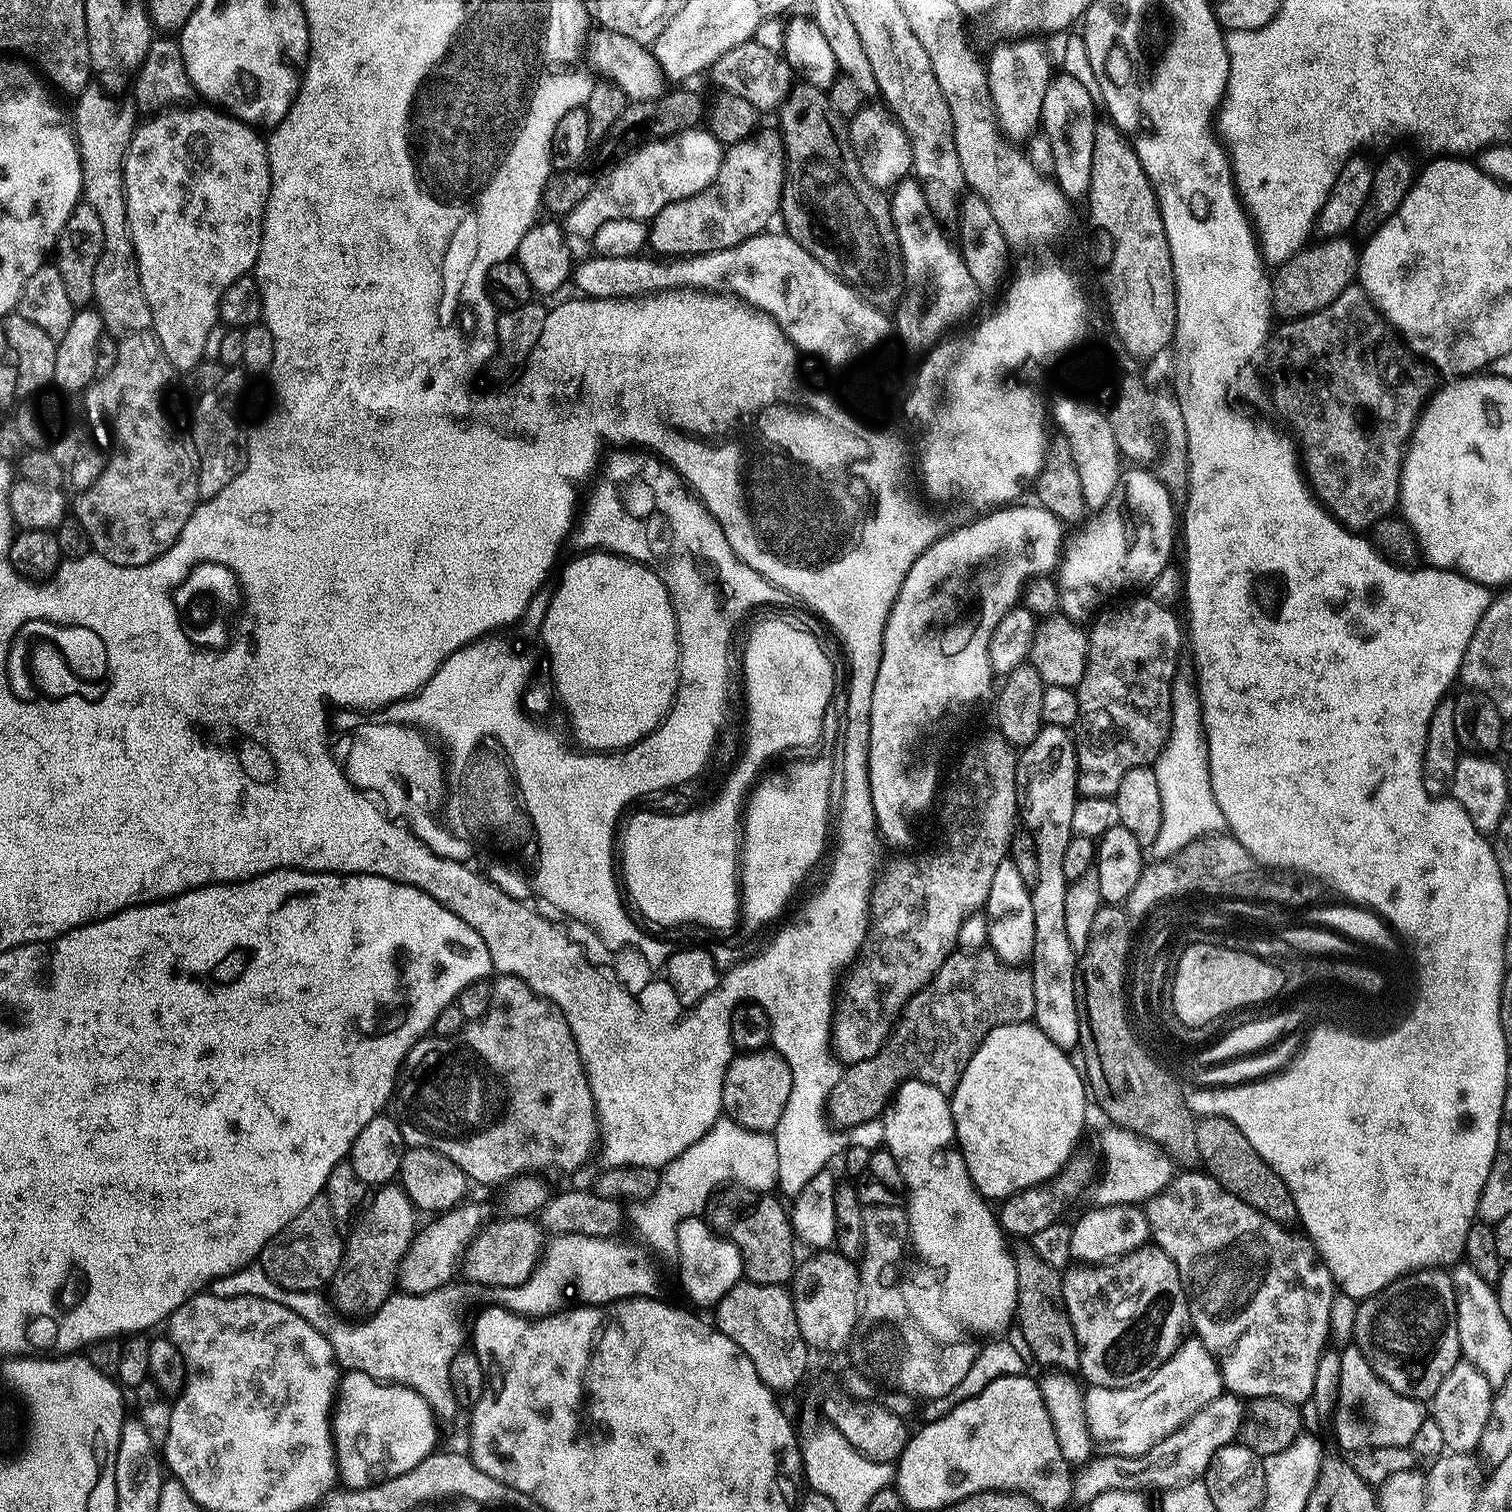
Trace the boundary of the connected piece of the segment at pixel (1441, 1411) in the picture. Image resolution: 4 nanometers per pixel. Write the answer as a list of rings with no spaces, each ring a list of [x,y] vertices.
[[[1461,1362],[1454,1366],[1454,1370],[1450,1370],[1450,1374],[1446,1374],[1442,1386],[1438,1386],[1432,1395],[1430,1416],[1437,1422],[1444,1445],[1449,1451],[1473,1453],[1479,1449],[1482,1432],[1493,1419],[1493,1395],[1494,1385],[1486,1382],[1484,1375],[1473,1364]]]

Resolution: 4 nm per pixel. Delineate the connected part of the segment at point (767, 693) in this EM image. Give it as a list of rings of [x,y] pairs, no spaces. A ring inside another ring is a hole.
[[[759,619],[754,626],[756,633],[751,638],[748,650],[748,662],[742,667],[742,678],[748,684],[748,700],[752,700],[751,751],[744,763],[731,778],[726,796],[722,796],[712,808],[705,812],[683,815],[676,813],[668,817],[641,815],[638,819],[638,832],[630,832],[630,848],[620,853],[619,866],[626,874],[628,888],[631,889],[631,907],[644,911],[652,921],[672,924],[676,920],[701,920],[704,924],[716,924],[716,928],[728,930],[728,924],[734,923],[734,914],[738,910],[738,890],[735,888],[733,869],[733,847],[735,837],[735,819],[742,807],[741,793],[751,780],[757,764],[773,752],[775,748],[798,744],[812,744],[816,732],[820,732],[820,716],[824,716],[824,704],[828,704],[828,692],[832,692],[832,668],[820,652],[821,637],[804,636],[796,628],[788,628],[786,622],[772,622]]]

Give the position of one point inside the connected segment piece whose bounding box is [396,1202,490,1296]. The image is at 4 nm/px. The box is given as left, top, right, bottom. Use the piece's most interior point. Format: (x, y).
(434, 1257)

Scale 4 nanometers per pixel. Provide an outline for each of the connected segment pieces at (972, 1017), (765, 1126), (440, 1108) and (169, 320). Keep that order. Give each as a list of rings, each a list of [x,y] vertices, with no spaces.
[[[953,950],[936,971],[936,977],[923,990],[910,997],[902,1015],[895,1021],[892,1035],[884,1041],[878,1054],[843,1069],[840,1082],[829,1101],[831,1123],[836,1126],[841,1124],[844,1130],[849,1130],[877,1119],[887,1109],[896,1089],[905,1080],[921,1080],[951,1094],[958,1086],[970,1058],[990,1034],[990,1030],[1003,1024],[1023,1024],[1031,1021],[1035,1014],[1034,982],[1027,967],[1007,964],[991,950]]]
[[[761,1050],[740,1054],[729,1064],[722,1086],[723,1111],[727,1119],[740,1124],[747,1132],[775,1133],[790,1098],[790,1066],[775,1051]]]
[[[503,974],[495,977],[494,983],[492,984],[492,1001],[490,1002],[490,1010],[486,1010],[486,1014],[480,1020],[475,1022],[465,1023],[464,1029],[458,1034],[453,1036],[438,1036],[435,1034],[429,1035],[427,1038],[421,1038],[412,1047],[408,1049],[408,1057],[404,1059],[403,1065],[400,1069],[400,1075],[396,1082],[394,1089],[394,1099],[390,1104],[390,1112],[394,1117],[397,1126],[400,1128],[401,1134],[404,1136],[405,1145],[413,1148],[429,1148],[434,1150],[438,1154],[442,1154],[446,1158],[450,1158],[450,1162],[454,1162],[454,1166],[458,1166],[466,1173],[469,1181],[475,1182],[476,1180],[480,1184],[504,1184],[507,1185],[509,1182],[515,1181],[517,1178],[527,1177],[529,1174],[538,1174],[534,1172],[548,1172],[553,1168],[556,1172],[576,1172],[588,1159],[592,1156],[592,1151],[597,1151],[598,1141],[600,1140],[600,1120],[596,1116],[596,1107],[594,1106],[594,1094],[590,1094],[590,1082],[588,1076],[584,1073],[584,1063],[578,1052],[578,1046],[574,1042],[574,1034],[570,1030],[570,1026],[566,1022],[566,1018],[562,1014],[562,1010],[558,1010],[558,1006],[554,1002],[550,1002],[544,996],[538,996],[536,991],[531,988],[526,982],[522,982],[522,978],[517,976],[506,976]]]
[[[168,106],[163,110],[157,111],[148,121],[141,123],[139,127],[132,133],[132,141],[128,143],[128,149],[124,151],[124,197],[126,198],[126,218],[128,219],[128,233],[132,239],[132,245],[136,251],[136,265],[138,266],[138,274],[140,275],[140,285],[142,286],[142,294],[146,298],[146,302],[150,306],[150,318],[152,325],[156,331],[158,342],[162,346],[162,350],[166,354],[166,358],[175,368],[177,373],[188,372],[200,359],[204,356],[204,351],[208,348],[208,335],[212,332],[212,327],[218,324],[220,320],[220,299],[222,294],[233,284],[238,277],[251,273],[256,267],[256,259],[258,258],[258,250],[260,249],[260,239],[262,238],[262,226],[264,225],[264,211],[268,205],[268,195],[272,189],[272,179],[270,178],[270,162],[268,161],[268,146],[263,135],[259,136],[255,132],[251,123],[237,120],[235,116],[224,110],[217,110],[212,106],[204,106],[208,108],[192,108],[193,106]]]

